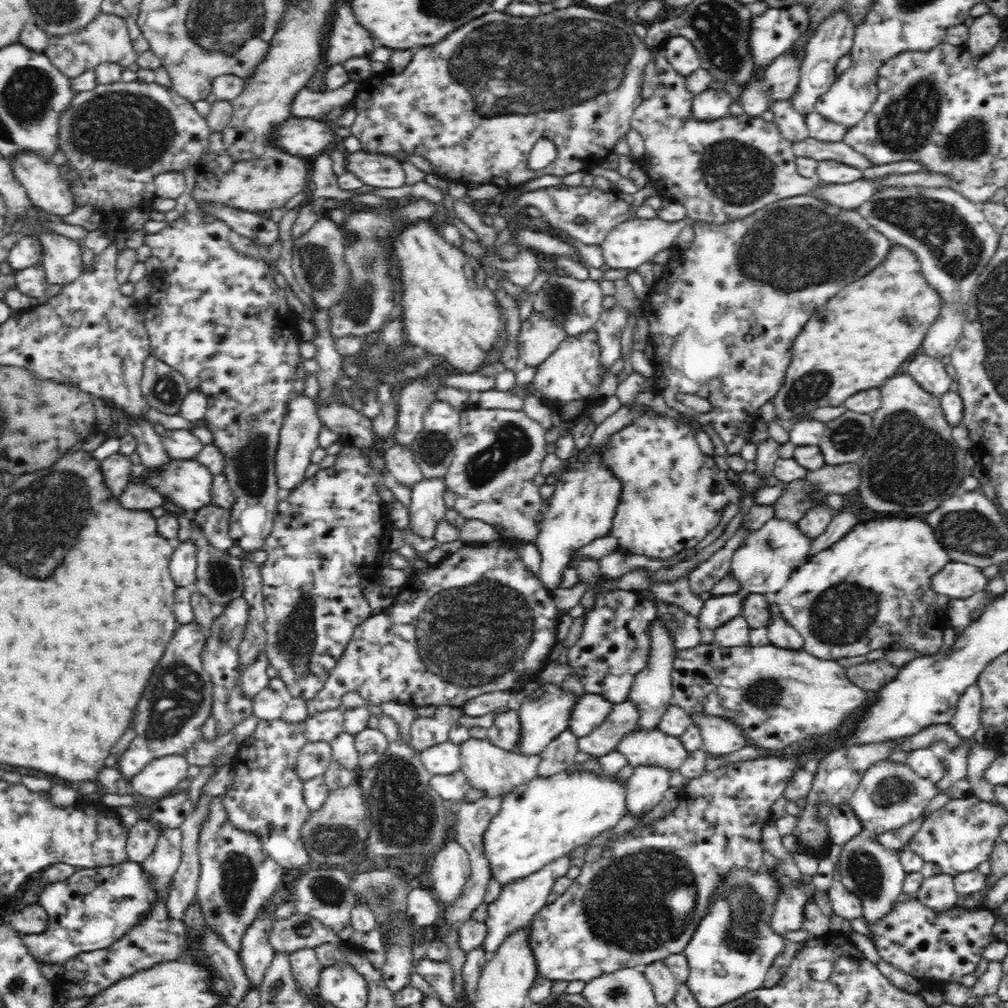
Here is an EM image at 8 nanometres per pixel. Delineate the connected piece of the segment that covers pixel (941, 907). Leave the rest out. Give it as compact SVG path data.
M942 873L940 875L925 877L914 900L924 904L936 914L944 914L959 906L961 895L955 890L953 875Z

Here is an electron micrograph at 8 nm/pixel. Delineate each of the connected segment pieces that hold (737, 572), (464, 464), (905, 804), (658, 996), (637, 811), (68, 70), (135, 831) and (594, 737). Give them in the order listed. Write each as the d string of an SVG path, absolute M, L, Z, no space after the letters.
M775 514L758 530L754 530L736 549L731 562L731 572L741 583L745 593L774 594L785 581L812 555L814 536L791 517Z
M468 406L461 413L461 435L452 446L453 457L446 466L447 490L455 494L453 508L466 519L482 520L489 525L499 523L505 529L503 537L518 537L527 543L537 534L537 522L546 508L534 483L534 472L546 456L544 427L524 411L511 408L480 408Z
M886 756L874 760L864 769L848 803L866 832L872 835L903 827L919 819L924 806L937 794L940 794L940 789L933 780L920 776L907 762L894 762Z
M662 958L650 960L648 964L644 964L640 969L651 984L655 992L655 999L659 1004L667 1004L673 1000L678 981Z
M638 764L627 779L628 812L635 816L649 813L670 786L676 768L661 764Z
M103 12L90 21L90 24L87 24L87 27L80 32L49 37L47 47L42 52L60 70L61 74L69 78L78 77L102 62L113 62L125 69L138 60L130 37L127 36L124 18L103 14Z
M150 817L139 818L129 829L125 844L127 855L132 860L143 862L152 854L160 837L160 826Z
M632 699L616 703L606 721L588 736L580 738L579 750L598 757L612 752L612 746L620 740L620 736L629 729L637 728L640 717L640 709Z

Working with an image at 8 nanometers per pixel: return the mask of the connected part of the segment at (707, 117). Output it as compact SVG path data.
M706 90L691 98L691 118L713 122L729 116L730 96L724 91Z

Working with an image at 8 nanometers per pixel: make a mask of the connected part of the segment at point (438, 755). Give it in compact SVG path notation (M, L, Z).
M450 740L420 748L419 758L423 765L435 775L448 775L461 768L458 747Z

